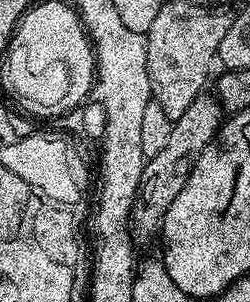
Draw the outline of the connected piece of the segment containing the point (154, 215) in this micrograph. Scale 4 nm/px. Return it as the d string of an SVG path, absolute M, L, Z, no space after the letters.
M202 95L186 107L186 112L177 121L172 122L172 130L162 151L158 155L147 158L142 171L142 179L138 183L136 198L132 204L130 225L132 236L137 242L148 241L161 232L164 216L174 203L178 191L186 187L186 179L192 170L192 164L202 155L202 151L212 142L219 131L226 114L220 107L219 100L212 95Z

